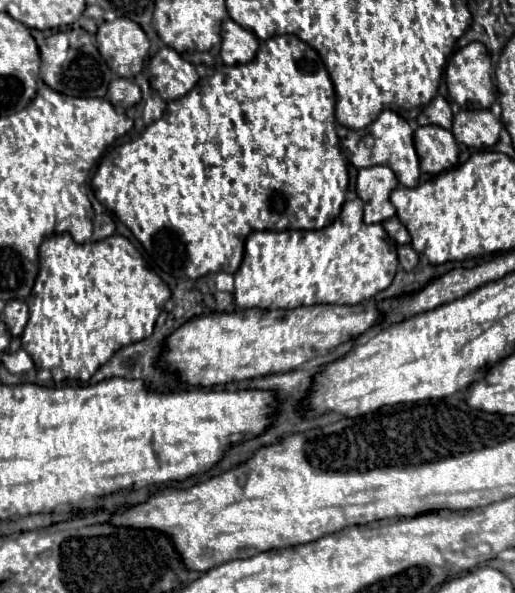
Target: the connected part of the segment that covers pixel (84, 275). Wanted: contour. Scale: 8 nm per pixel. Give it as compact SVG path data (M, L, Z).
M57 233L57 235L51 235L47 237L41 247L39 247L39 275L35 279L35 287L27 299L27 305L31 307L29 311L29 321L25 325L25 331L21 335L23 339L23 349L27 349L27 353L31 353L31 359L35 361L35 367L37 369L49 369L53 379L55 381L65 381L65 379L77 379L77 381L89 381L91 375L101 367L105 365L115 351L119 351L121 347L129 345L129 343L135 343L135 341L141 341L145 337L149 337L153 333L153 327L155 327L155 319L159 317L159 313L163 311L165 307L165 301L171 297L171 291L169 287L165 285L165 281L153 273L151 269L147 269L141 253L133 247L133 243L127 239L127 237L121 237L121 235L111 235L103 241L95 241L95 243L75 243L73 237L69 233Z

